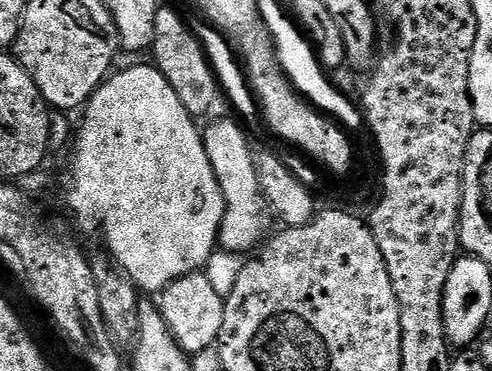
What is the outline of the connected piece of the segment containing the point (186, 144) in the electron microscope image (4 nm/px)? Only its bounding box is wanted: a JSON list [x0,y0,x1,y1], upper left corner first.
[64,64,224,295]

